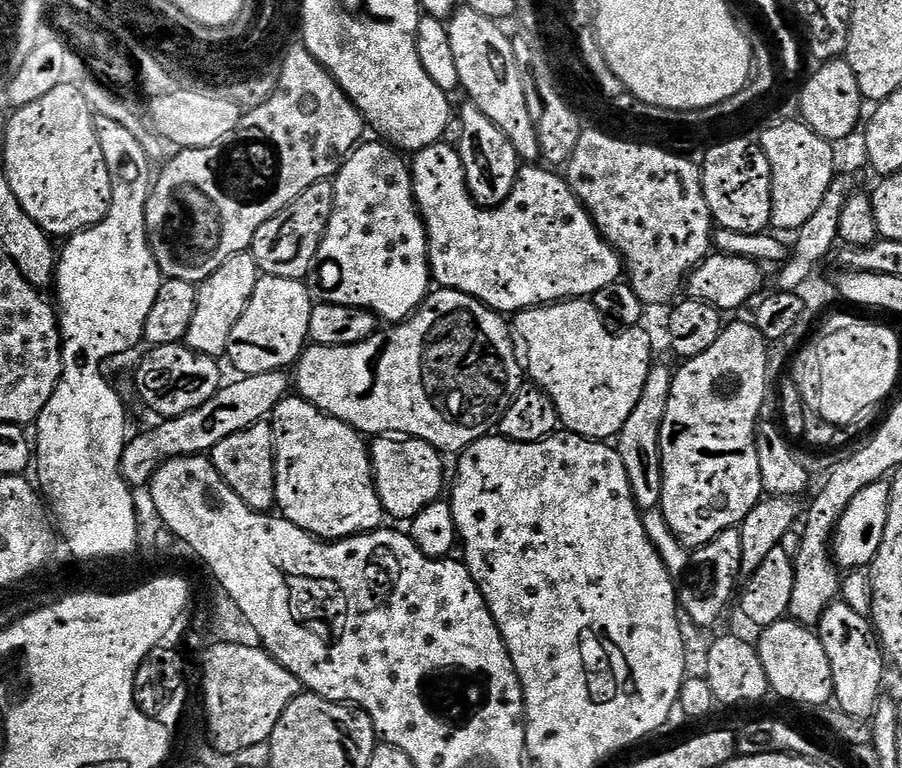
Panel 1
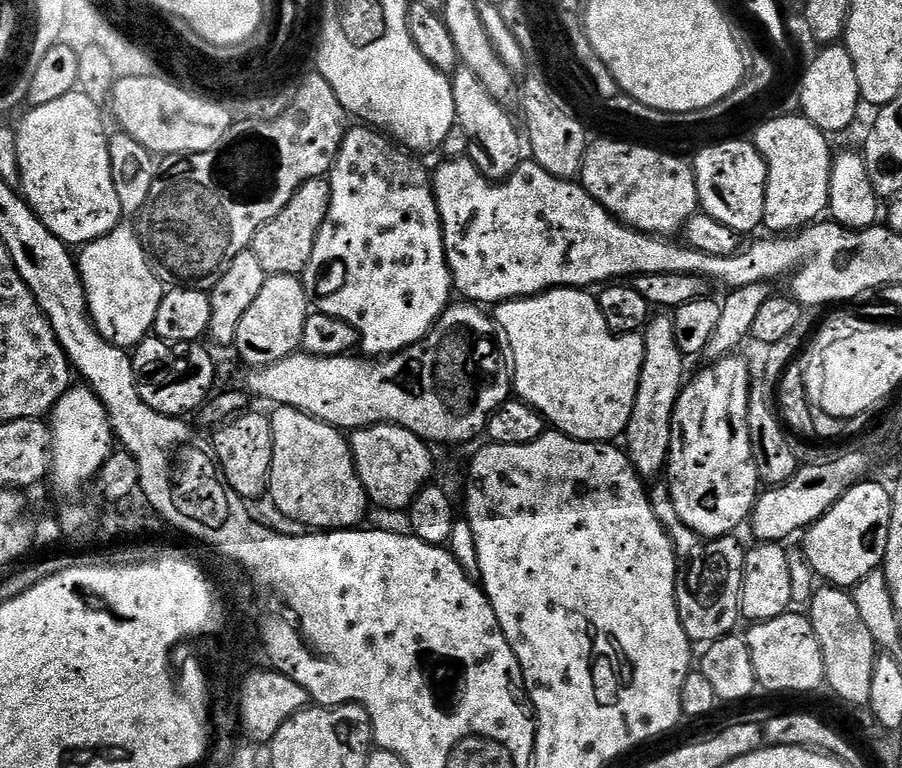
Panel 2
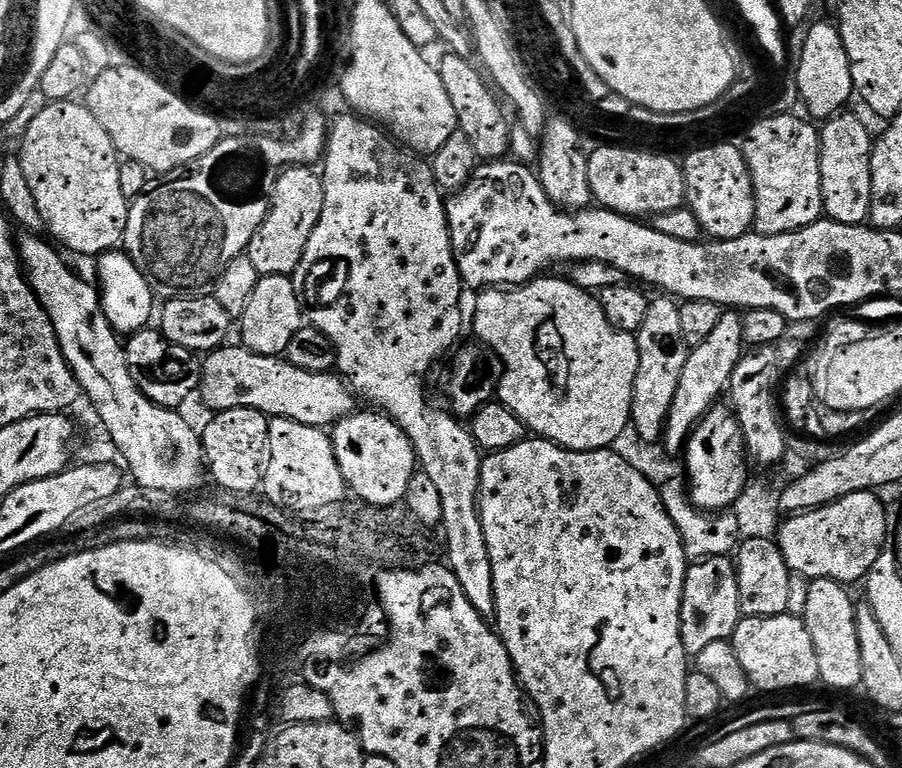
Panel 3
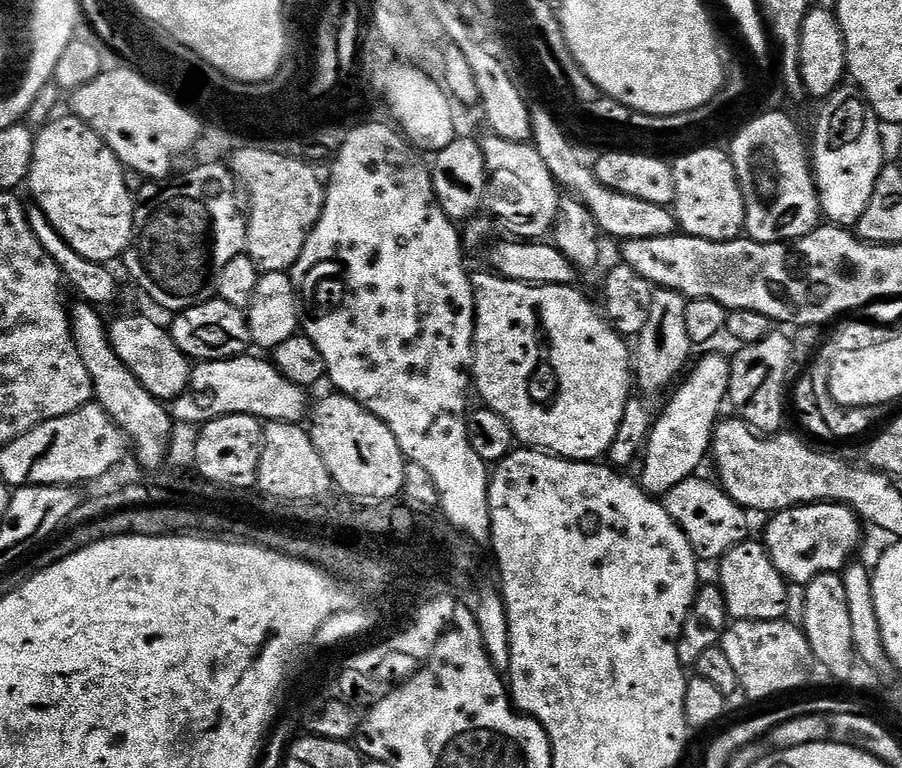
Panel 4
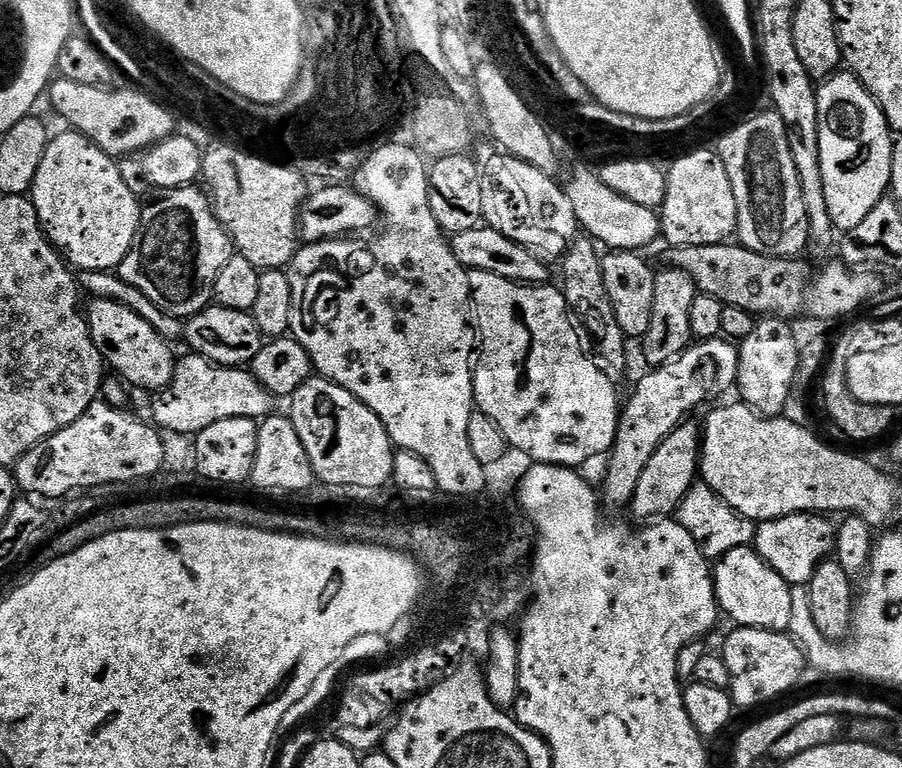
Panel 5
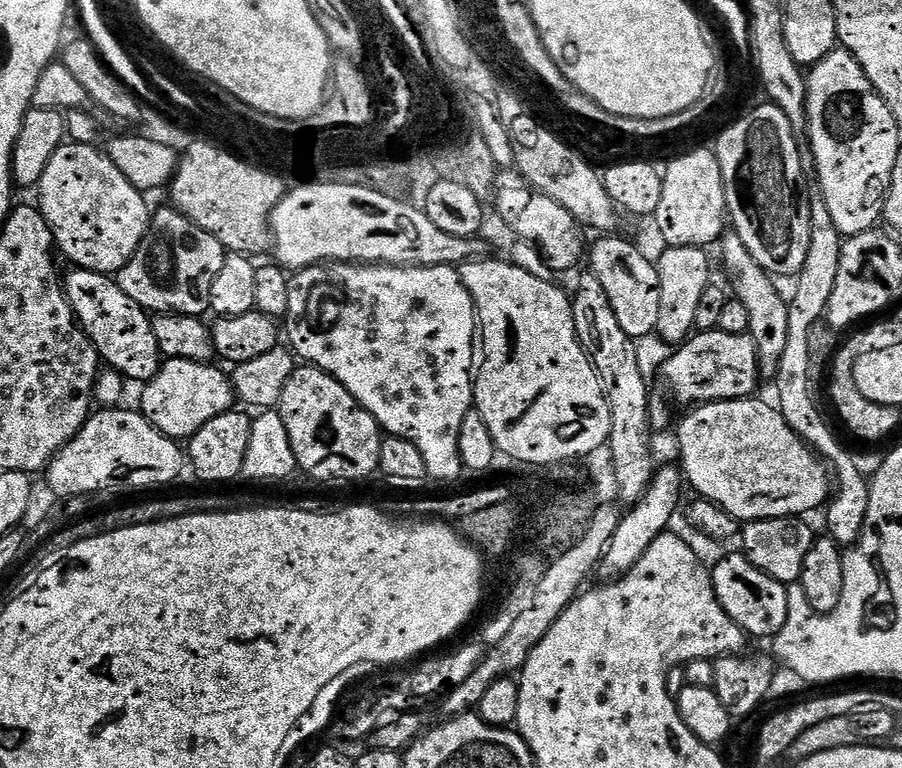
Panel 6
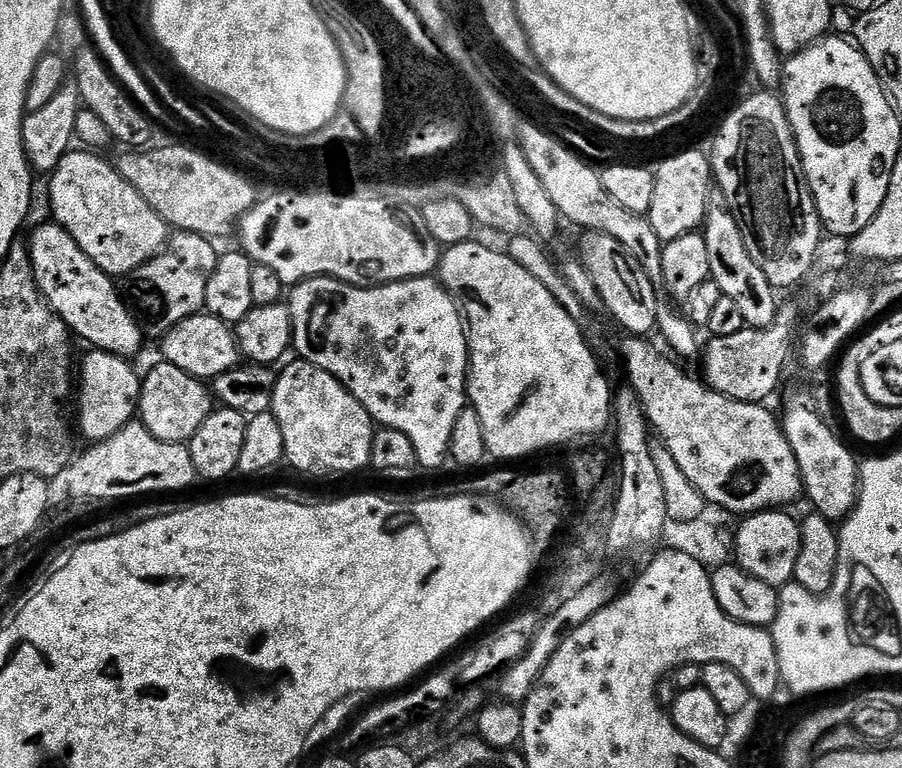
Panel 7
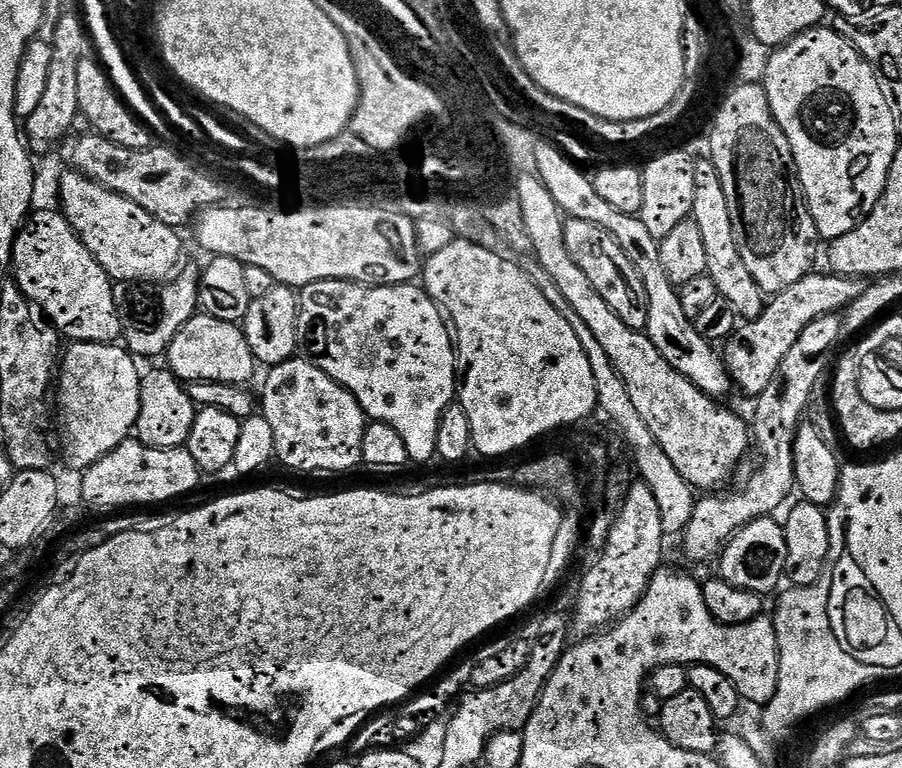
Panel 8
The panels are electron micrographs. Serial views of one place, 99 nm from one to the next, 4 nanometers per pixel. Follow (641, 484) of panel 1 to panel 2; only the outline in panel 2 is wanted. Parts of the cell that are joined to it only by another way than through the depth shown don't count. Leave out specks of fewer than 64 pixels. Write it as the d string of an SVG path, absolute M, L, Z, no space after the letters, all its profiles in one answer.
M656 314L649 319L642 332L644 361L638 382L638 394L634 398L634 410L630 414L626 433L628 459L642 478L656 476L665 471L672 437L672 415L680 397L680 389L686 383L684 376L685 356L678 350L674 339L674 322L671 315Z

